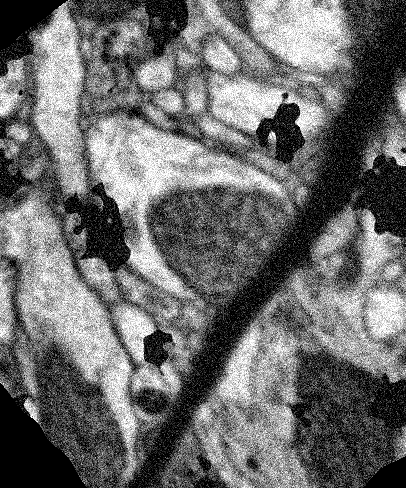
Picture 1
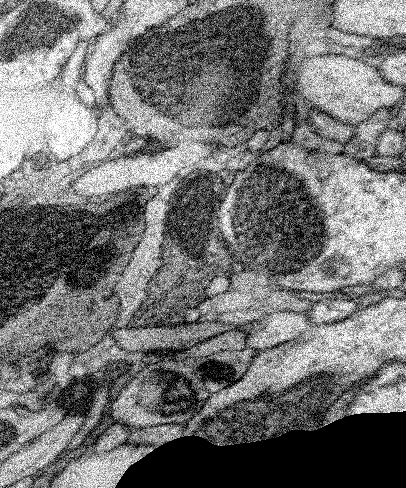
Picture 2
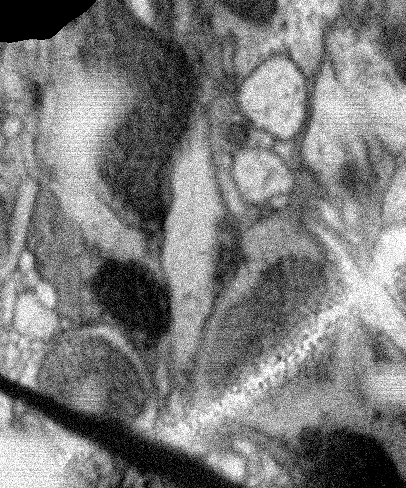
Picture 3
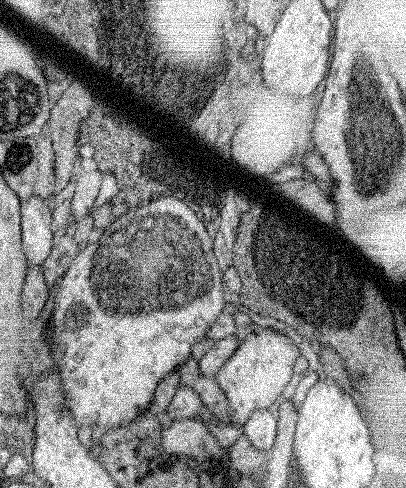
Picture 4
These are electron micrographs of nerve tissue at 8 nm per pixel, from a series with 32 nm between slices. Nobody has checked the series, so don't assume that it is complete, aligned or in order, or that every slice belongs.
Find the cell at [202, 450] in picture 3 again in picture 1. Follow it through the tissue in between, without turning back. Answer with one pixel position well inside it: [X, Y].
[224, 132]

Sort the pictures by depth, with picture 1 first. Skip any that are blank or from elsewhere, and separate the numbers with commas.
1, 4, 2, 3

